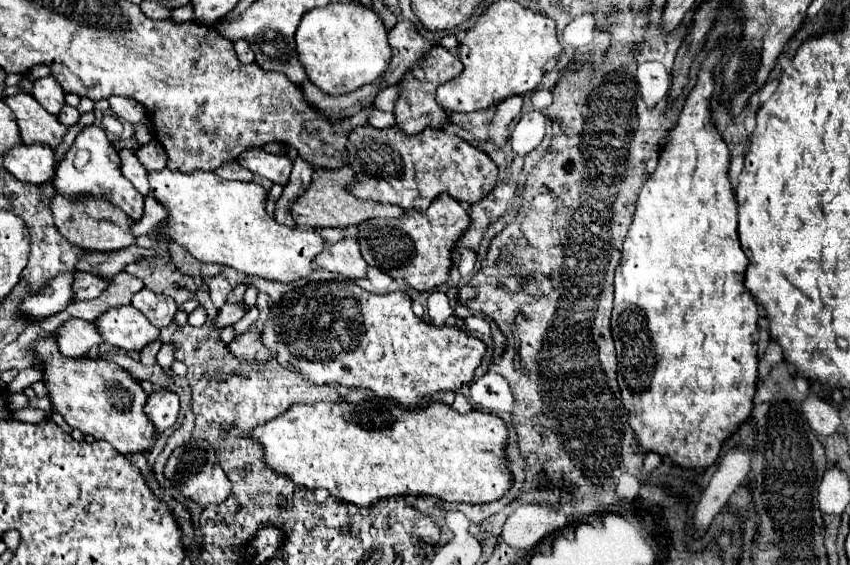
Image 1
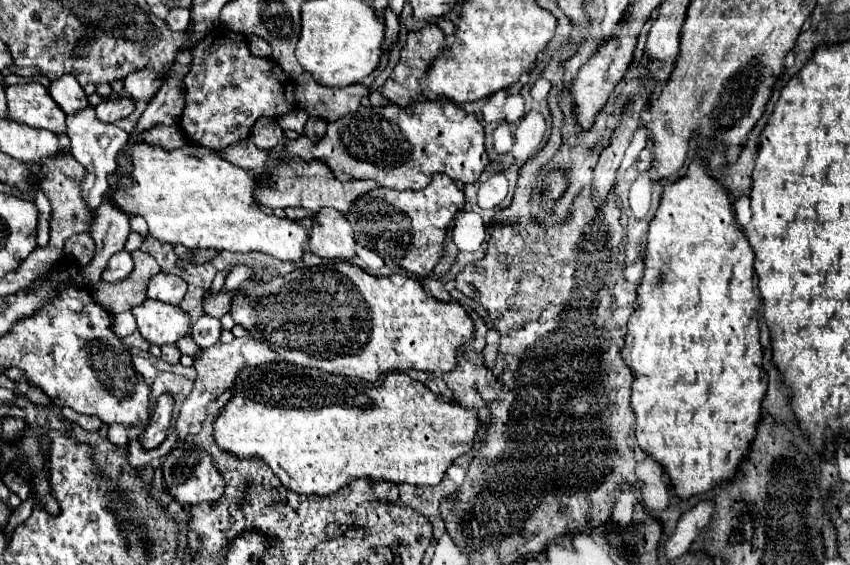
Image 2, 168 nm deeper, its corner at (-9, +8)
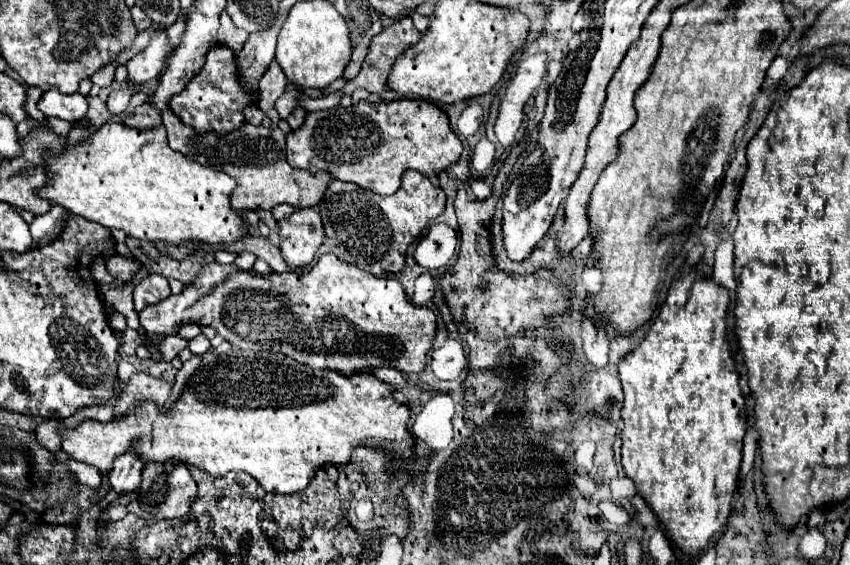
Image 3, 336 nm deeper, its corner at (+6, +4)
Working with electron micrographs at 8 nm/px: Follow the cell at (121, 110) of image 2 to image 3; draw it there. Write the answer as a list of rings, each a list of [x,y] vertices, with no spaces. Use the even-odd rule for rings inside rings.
[[[129,83],[127,89],[119,89],[119,91],[111,91],[105,105],[107,105],[107,111],[111,115],[121,115],[125,109],[127,109],[127,103],[131,99],[131,95],[137,91],[137,85]]]

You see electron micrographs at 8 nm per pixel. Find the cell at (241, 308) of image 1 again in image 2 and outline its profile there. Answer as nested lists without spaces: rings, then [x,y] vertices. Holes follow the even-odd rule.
[[[202,315],[194,325],[192,325],[192,339],[200,349],[212,347],[218,341],[218,333],[222,331],[220,321],[208,315]]]

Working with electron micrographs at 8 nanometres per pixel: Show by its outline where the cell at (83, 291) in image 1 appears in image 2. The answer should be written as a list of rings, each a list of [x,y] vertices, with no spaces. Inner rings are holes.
[[[118,251],[116,255],[112,255],[112,259],[108,261],[108,267],[106,271],[102,273],[102,279],[104,281],[120,281],[124,279],[126,275],[130,275],[134,269],[134,261],[132,261],[132,255],[126,253],[126,251]]]

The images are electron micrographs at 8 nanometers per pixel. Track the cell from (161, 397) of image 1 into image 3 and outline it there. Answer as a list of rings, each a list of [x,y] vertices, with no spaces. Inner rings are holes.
[[[135,447],[125,451],[113,461],[113,469],[109,473],[109,483],[113,491],[117,493],[129,493],[139,487],[141,483],[141,471],[143,471],[143,459],[137,455]]]

